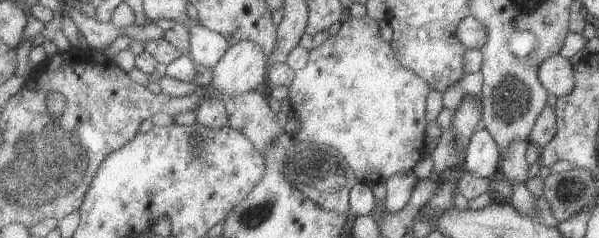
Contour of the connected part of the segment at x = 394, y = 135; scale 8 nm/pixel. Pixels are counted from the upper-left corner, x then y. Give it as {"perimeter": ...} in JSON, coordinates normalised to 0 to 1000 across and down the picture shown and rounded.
{"perimeter":[[[606,67],[601,76],[588,71],[579,92],[569,101],[559,151],[551,151],[543,185],[524,197],[518,214],[516,269],[508,290],[494,298],[489,340],[482,353],[482,412],[486,437],[494,450],[497,504],[503,513],[501,550],[492,580],[506,597],[536,601],[561,622],[581,672],[586,706],[596,723],[598,752],[611,773],[644,761],[659,727],[679,723],[703,664],[703,639],[706,639],[706,546],[710,546],[710,403],[716,387],[713,349],[696,311],[676,286],[663,252],[663,235],[659,235],[656,206],[651,197],[651,181],[636,168],[629,97],[631,88]]]}

